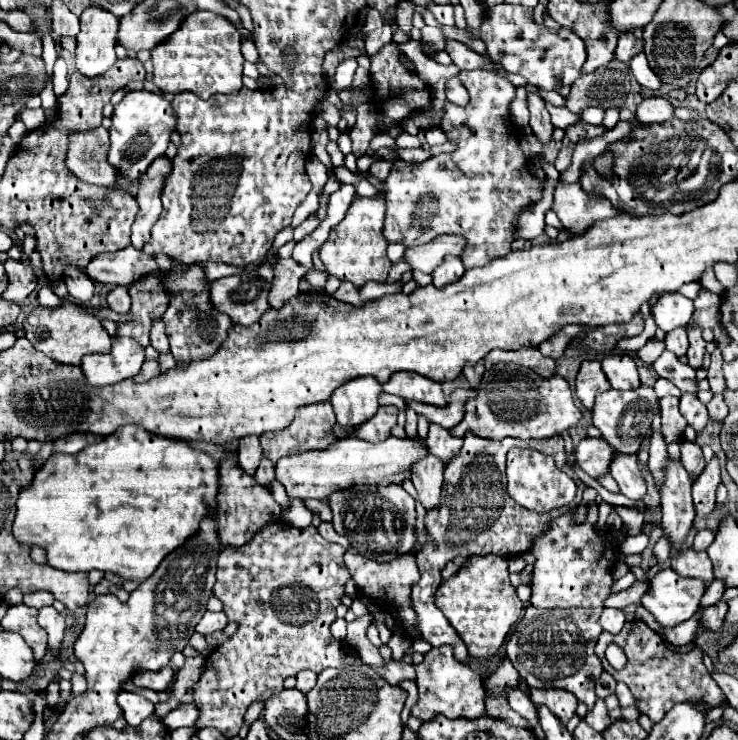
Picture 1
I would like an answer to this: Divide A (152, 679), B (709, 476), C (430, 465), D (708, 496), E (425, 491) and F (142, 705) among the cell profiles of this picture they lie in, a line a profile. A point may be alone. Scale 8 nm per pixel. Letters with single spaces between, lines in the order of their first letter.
A
B D
C E
F

